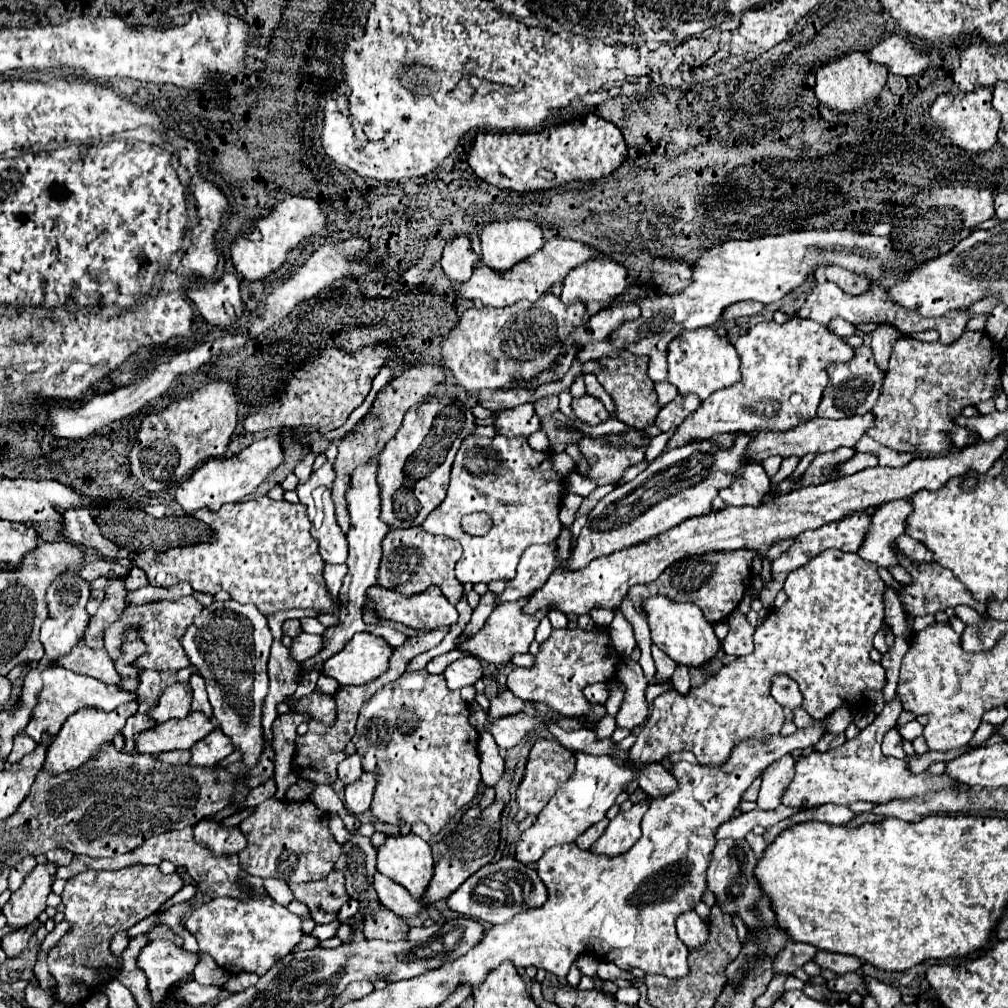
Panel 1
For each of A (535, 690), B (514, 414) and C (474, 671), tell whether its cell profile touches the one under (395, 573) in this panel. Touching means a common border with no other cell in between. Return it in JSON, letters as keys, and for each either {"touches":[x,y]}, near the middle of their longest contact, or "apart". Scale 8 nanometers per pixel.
{"A":"apart","B":"apart","C":"apart"}

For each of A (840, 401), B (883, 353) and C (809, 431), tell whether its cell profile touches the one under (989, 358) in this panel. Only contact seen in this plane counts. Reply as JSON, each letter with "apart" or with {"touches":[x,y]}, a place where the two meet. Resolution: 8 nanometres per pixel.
{"A":{"touches":[879,391]},"B":{"touches":[890,353]},"C":{"touches":[874,422]}}

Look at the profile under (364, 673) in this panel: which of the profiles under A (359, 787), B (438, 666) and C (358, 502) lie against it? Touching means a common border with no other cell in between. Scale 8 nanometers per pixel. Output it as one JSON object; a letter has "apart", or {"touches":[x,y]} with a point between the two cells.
{"A":"apart","B":"apart","C":{"touches":[354,635]}}

